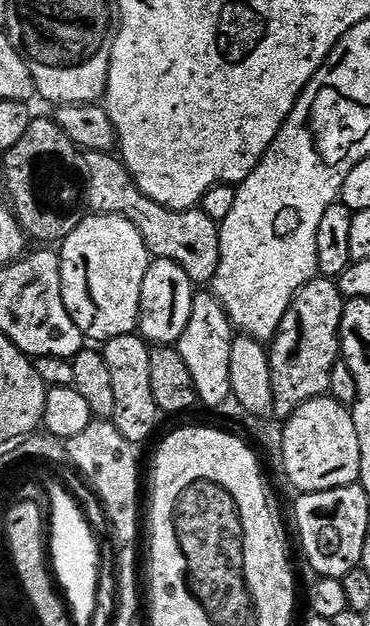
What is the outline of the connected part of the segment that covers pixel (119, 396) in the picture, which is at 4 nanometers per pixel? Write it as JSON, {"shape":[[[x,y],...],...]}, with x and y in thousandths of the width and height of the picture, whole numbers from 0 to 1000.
{"shape":[[[376,534],[308,538],[278,550],[276,565],[297,588],[297,609],[308,613],[308,660],[300,676],[341,698],[341,704],[386,711],[422,688],[422,674],[438,660],[416,641],[416,621],[405,617],[405,570],[414,556]]]}

